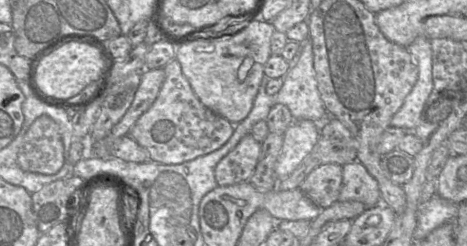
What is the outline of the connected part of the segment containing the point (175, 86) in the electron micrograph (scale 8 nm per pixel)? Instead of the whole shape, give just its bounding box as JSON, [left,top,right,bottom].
[129,59,235,165]

